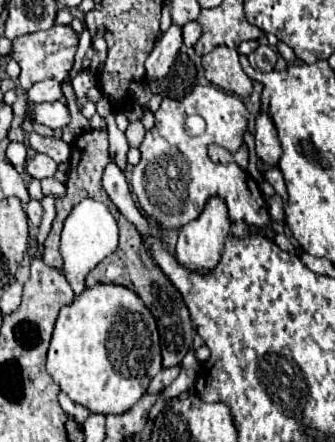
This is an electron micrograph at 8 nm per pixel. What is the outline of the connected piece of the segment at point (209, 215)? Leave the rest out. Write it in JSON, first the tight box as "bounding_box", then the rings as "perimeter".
{"bounding_box":[176,195,230,273],"perimeter":[[[212,195],[204,207],[204,211],[198,215],[198,219],[190,221],[188,225],[180,227],[178,233],[178,243],[176,243],[176,257],[178,261],[198,273],[208,273],[216,267],[222,249],[224,249],[224,241],[230,233],[230,221],[228,221],[228,207],[224,205],[224,201],[218,195]]]}

